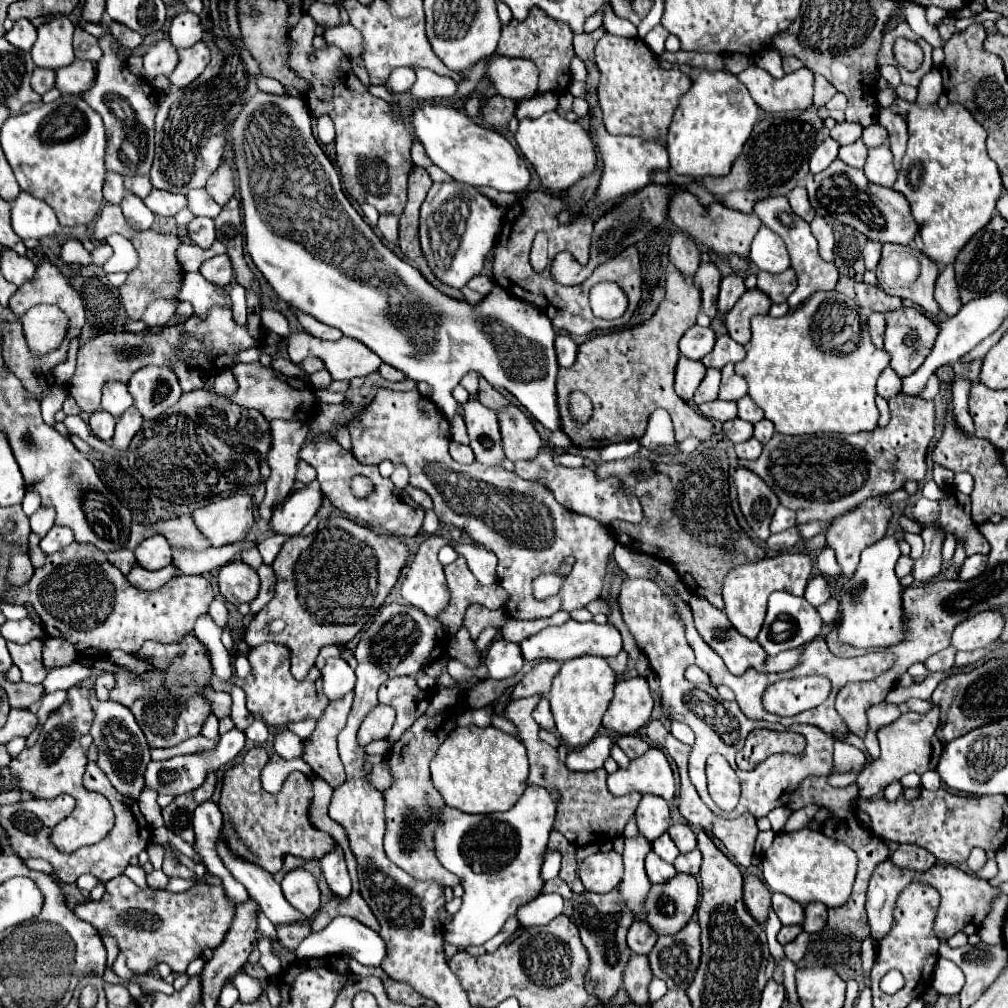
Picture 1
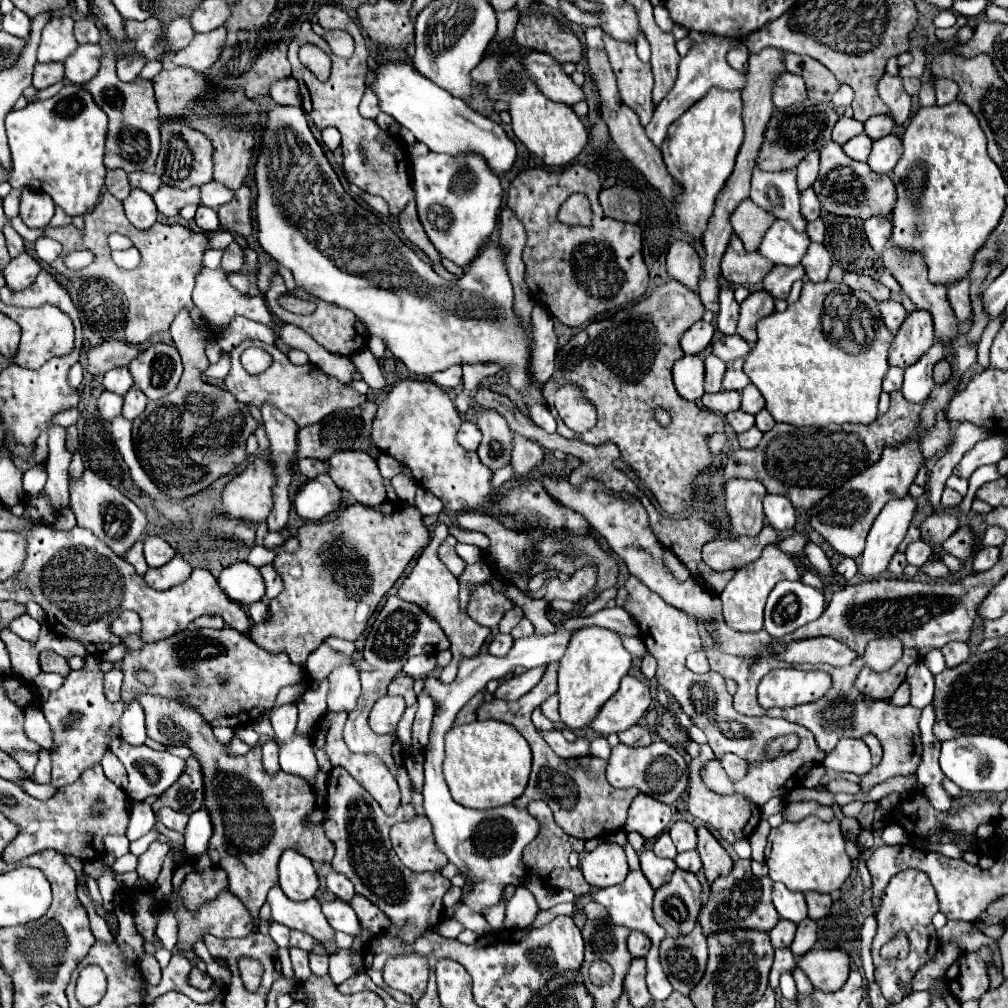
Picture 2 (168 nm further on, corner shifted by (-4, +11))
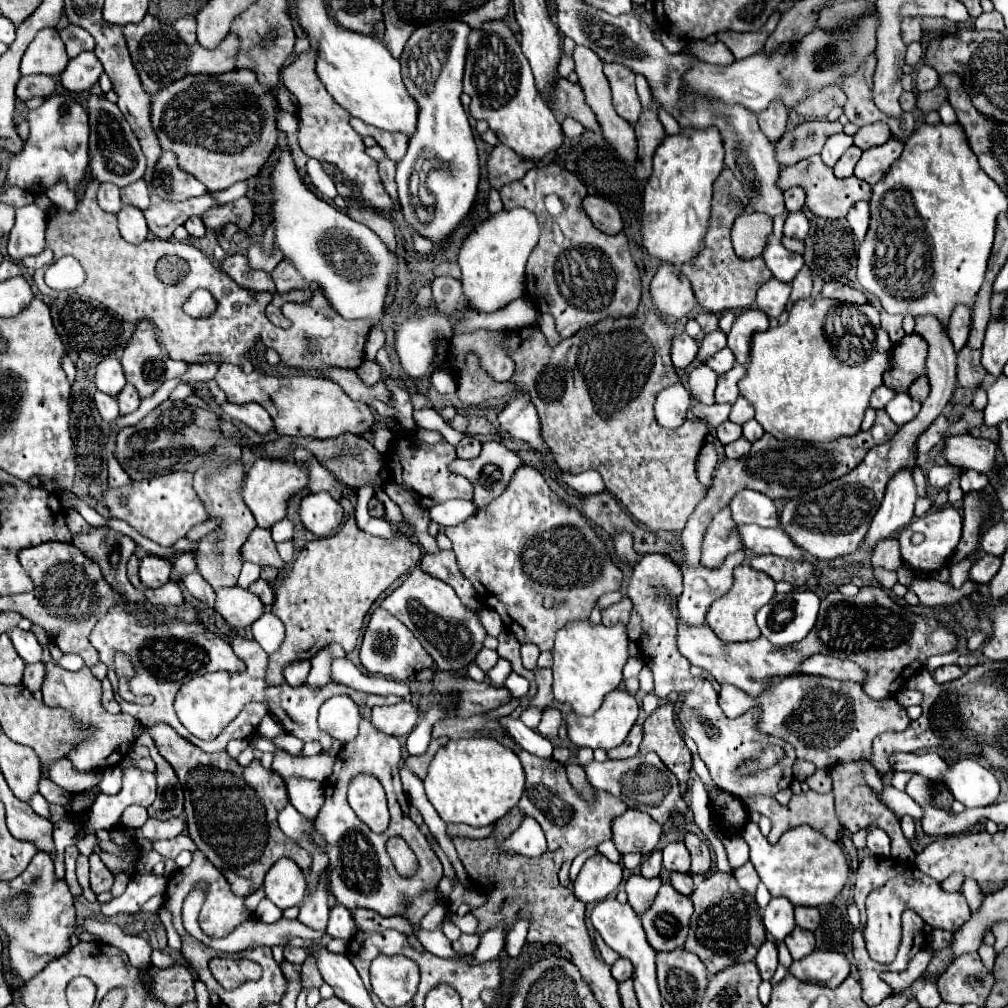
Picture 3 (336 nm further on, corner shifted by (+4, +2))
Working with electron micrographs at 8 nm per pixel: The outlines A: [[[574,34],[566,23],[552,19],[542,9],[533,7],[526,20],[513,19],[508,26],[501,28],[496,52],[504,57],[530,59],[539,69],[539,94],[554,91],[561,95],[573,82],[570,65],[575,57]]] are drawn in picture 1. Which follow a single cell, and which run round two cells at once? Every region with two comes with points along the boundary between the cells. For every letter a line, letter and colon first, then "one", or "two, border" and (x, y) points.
A: one

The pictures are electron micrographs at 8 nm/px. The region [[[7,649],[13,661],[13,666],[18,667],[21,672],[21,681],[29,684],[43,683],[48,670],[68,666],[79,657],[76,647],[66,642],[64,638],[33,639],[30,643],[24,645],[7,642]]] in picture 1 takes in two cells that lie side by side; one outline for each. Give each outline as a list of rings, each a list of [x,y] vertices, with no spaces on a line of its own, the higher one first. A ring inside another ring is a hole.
[[[64,638],[43,639],[43,665],[47,670],[65,667],[74,663],[79,657],[76,647]]]
[[[33,639],[24,645],[7,642],[7,649],[13,666],[21,672],[21,681],[29,684],[43,683],[48,673],[43,665],[43,640]]]

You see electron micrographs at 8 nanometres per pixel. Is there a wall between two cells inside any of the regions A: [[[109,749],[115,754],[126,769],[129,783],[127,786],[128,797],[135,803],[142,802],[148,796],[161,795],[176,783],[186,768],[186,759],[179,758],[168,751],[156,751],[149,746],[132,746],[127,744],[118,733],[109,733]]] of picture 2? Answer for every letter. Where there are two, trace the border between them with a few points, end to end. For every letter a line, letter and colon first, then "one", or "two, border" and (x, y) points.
A: one

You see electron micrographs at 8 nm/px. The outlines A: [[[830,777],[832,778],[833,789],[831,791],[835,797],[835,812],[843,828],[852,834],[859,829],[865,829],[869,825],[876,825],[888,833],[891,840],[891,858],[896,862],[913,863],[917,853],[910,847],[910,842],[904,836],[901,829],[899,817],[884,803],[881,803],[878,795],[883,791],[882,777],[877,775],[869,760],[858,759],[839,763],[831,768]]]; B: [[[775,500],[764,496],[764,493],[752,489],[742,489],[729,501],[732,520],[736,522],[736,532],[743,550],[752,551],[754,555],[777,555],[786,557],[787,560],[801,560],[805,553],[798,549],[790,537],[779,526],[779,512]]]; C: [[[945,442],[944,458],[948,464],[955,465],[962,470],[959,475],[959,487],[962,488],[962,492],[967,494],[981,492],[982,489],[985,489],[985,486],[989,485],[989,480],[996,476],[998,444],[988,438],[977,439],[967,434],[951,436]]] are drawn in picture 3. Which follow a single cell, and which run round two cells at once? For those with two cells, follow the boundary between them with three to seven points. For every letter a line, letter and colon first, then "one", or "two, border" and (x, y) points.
A: two, border (858, 760), (865, 783), (877, 795)
B: two, border (737, 524), (754, 523), (764, 527), (778, 526)
C: two, border (962, 470), (972, 468), (979, 472), (984, 472), (990, 478)

